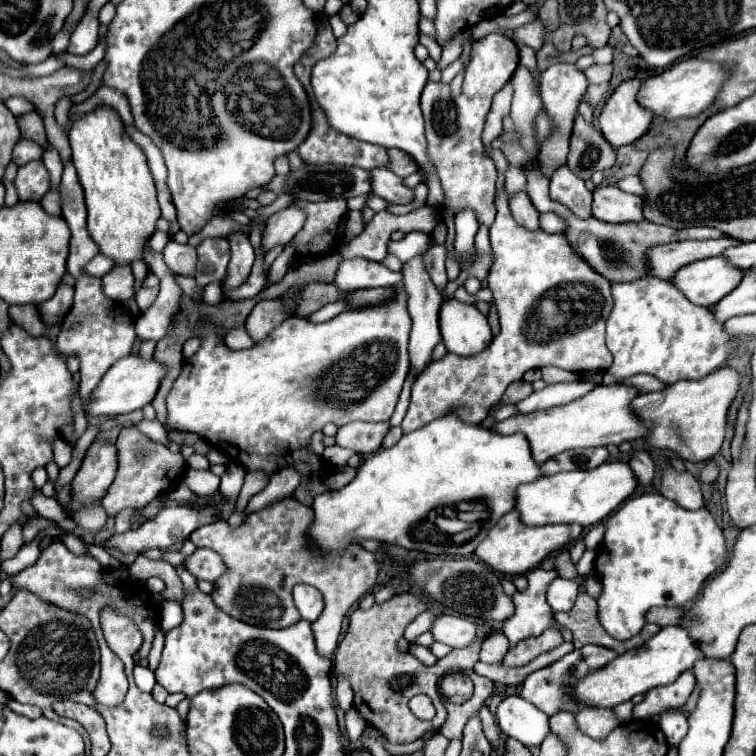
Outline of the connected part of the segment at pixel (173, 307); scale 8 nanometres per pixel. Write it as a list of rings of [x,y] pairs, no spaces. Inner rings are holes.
[[[146,246],[146,256],[144,262],[150,262],[154,274],[160,280],[160,294],[156,302],[140,316],[136,318],[136,334],[142,340],[154,340],[158,342],[168,332],[174,315],[180,310],[180,300],[182,300],[182,288],[176,282],[174,272],[164,264],[162,256],[150,250]]]

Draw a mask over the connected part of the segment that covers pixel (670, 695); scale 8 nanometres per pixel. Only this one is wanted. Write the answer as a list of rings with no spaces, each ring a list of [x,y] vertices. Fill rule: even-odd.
[[[688,670],[676,682],[650,690],[644,702],[634,706],[634,718],[646,720],[652,714],[660,714],[662,708],[682,708],[694,690],[694,682],[694,674]]]

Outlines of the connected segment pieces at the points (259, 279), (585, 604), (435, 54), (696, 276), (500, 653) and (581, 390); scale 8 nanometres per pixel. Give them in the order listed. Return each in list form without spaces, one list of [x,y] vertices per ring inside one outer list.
[[[256,254],[256,262],[252,266],[252,272],[250,276],[246,278],[244,284],[240,284],[238,288],[230,288],[224,296],[230,300],[244,300],[244,298],[254,298],[256,294],[262,292],[262,284],[266,284],[266,276],[264,276],[264,270],[262,270],[262,262],[264,262],[264,256],[262,254]]]
[[[582,592],[578,596],[576,604],[572,606],[572,610],[560,612],[556,616],[558,616],[558,622],[562,626],[572,630],[576,648],[580,648],[584,644],[602,644],[602,646],[608,646],[608,648],[612,648],[612,650],[616,650],[620,654],[626,652],[626,650],[632,650],[636,646],[642,646],[646,640],[650,640],[660,630],[658,624],[646,624],[644,630],[638,636],[634,636],[634,638],[630,638],[626,642],[614,640],[612,636],[606,634],[606,630],[602,628],[602,624],[598,620],[596,600],[592,596],[588,596],[586,592]]]
[[[420,34],[420,44],[424,44],[426,48],[428,48],[428,52],[430,52],[430,58],[434,60],[434,62],[438,62],[440,60],[440,54],[442,54],[442,49],[434,40],[430,40],[428,36],[424,36],[424,34]]]
[[[724,256],[692,262],[674,274],[674,286],[694,304],[718,304],[744,278],[744,270],[730,264]]]
[[[496,631],[487,636],[482,643],[480,660],[485,663],[496,663],[504,657],[509,649],[508,639],[501,631]]]
[[[578,380],[578,382],[558,382],[558,384],[548,384],[544,390],[530,394],[526,400],[518,402],[518,410],[522,414],[526,412],[536,412],[536,410],[548,410],[554,406],[568,404],[576,398],[582,398],[588,394],[596,384],[590,380]]]

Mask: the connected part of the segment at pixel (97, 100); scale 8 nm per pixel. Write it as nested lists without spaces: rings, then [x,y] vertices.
[[[104,84],[87,100],[79,104],[74,104],[74,106],[68,110],[68,118],[72,120],[74,116],[89,112],[99,105],[114,106],[126,124],[134,124],[132,114],[130,114],[128,100],[126,100],[118,90],[108,88],[108,86],[104,86]]]

